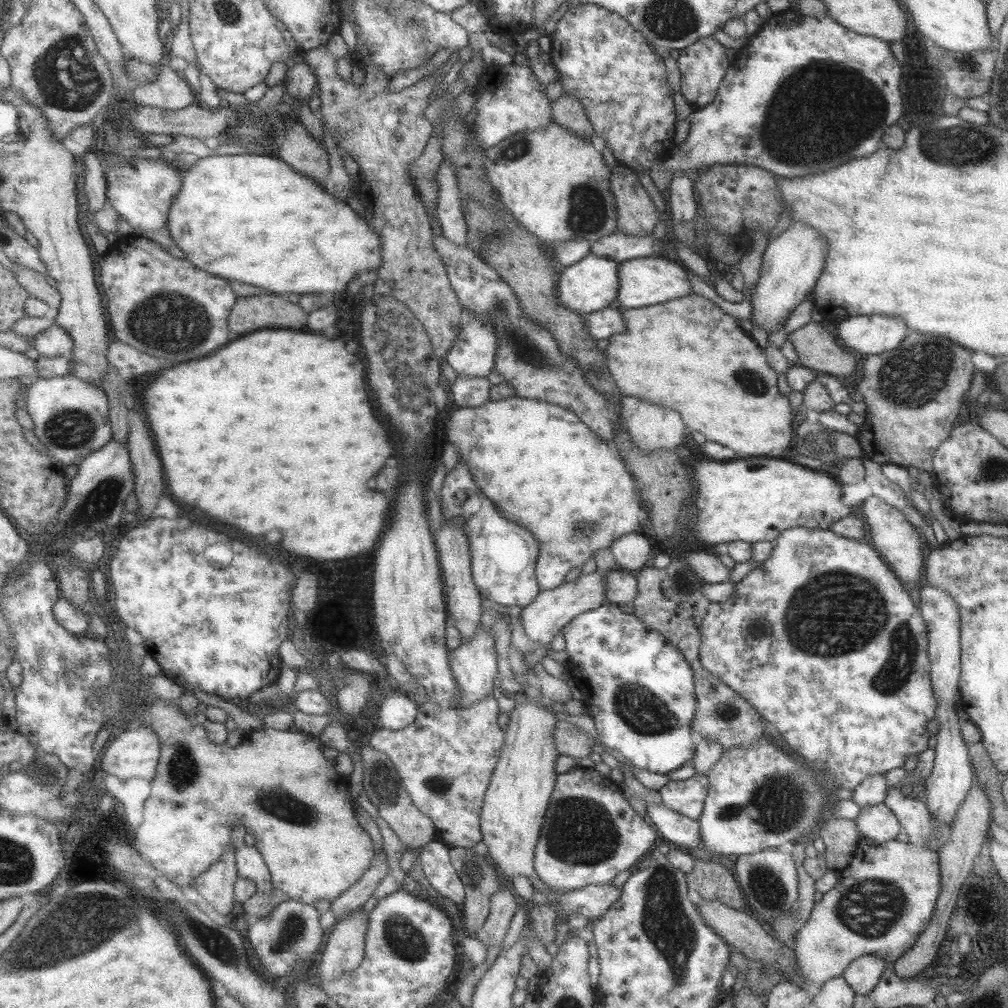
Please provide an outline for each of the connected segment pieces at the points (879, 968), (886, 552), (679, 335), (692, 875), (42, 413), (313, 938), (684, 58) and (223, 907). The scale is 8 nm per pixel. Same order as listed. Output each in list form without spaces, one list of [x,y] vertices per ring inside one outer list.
[[[862,955],[853,960],[843,972],[842,978],[854,994],[866,995],[877,985],[881,974],[891,963],[872,955]]]
[[[869,496],[861,504],[858,504],[857,514],[862,518],[865,527],[869,528],[869,538],[873,542],[872,547],[888,563],[897,578],[903,582],[906,588],[908,586],[918,588],[917,582],[923,576],[921,575],[921,568],[923,568],[923,554],[920,545],[923,542],[921,531],[916,530],[901,514],[901,511],[875,496]]]
[[[693,292],[687,293],[685,296],[666,300],[662,303],[650,304],[641,308],[618,308],[621,313],[621,318],[624,322],[624,330],[618,333],[609,335],[608,345],[601,350],[604,356],[606,372],[611,375],[615,386],[620,394],[625,396],[634,396],[639,400],[645,400],[654,404],[659,404],[663,408],[671,408],[679,413],[683,424],[687,424],[689,430],[697,430],[701,432],[706,440],[715,441],[717,444],[722,444],[724,447],[735,450],[741,458],[743,456],[773,456],[773,454],[783,454],[783,450],[787,448],[789,440],[791,440],[791,430],[795,423],[791,416],[791,409],[787,396],[779,393],[776,385],[777,374],[773,371],[765,361],[765,353],[761,347],[753,341],[751,335],[746,333],[735,323],[735,319],[726,314],[717,307],[712,301],[699,294]]]
[[[695,860],[693,868],[686,873],[685,878],[688,890],[695,890],[706,901],[716,900],[740,911],[745,906],[733,872],[721,864]]]
[[[71,374],[37,378],[27,388],[26,408],[34,422],[34,434],[63,466],[79,466],[91,454],[114,440],[110,400],[106,389]]]
[[[293,899],[283,901],[271,914],[261,920],[251,920],[247,923],[249,943],[255,952],[255,958],[267,971],[267,977],[273,980],[281,976],[290,975],[299,964],[314,958],[314,954],[321,948],[323,931],[321,929],[321,913],[316,906],[297,902]]]
[[[703,37],[686,48],[681,48],[674,57],[680,72],[679,92],[687,103],[694,104],[699,109],[703,108],[713,100],[725,71],[731,68],[730,61],[725,55],[725,47],[712,37]]]
[[[230,847],[217,864],[214,864],[205,874],[202,874],[194,885],[200,896],[221,916],[229,919],[231,910],[235,908],[236,886],[238,882],[238,861],[236,860],[236,848]]]

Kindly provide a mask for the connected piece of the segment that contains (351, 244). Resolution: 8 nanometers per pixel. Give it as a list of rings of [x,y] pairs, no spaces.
[[[253,151],[236,155],[213,155],[199,158],[194,164],[185,170],[182,190],[175,195],[173,207],[170,210],[169,223],[166,224],[168,232],[174,244],[184,252],[186,259],[198,265],[199,268],[223,276],[227,280],[239,280],[245,284],[258,286],[262,291],[284,295],[296,292],[298,295],[311,293],[336,293],[347,288],[347,284],[355,278],[355,274],[367,273],[369,270],[377,269],[382,265],[382,240],[378,232],[371,228],[365,219],[361,219],[357,212],[347,204],[346,200],[338,200],[334,193],[326,190],[325,184],[319,184],[314,178],[305,176],[298,172],[287,161],[283,160],[277,153],[270,151]]]

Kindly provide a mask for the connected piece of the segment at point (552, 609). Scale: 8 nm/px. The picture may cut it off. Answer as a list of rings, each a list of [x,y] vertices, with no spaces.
[[[596,569],[587,575],[579,575],[574,581],[561,583],[553,590],[541,590],[538,597],[519,613],[519,622],[526,636],[538,642],[539,646],[547,646],[574,616],[603,605],[606,602],[603,593],[604,574],[608,572],[609,569]]]

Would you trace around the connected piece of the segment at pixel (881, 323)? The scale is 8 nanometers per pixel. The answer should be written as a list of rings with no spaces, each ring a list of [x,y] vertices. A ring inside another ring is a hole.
[[[873,314],[845,318],[837,324],[836,329],[841,344],[861,355],[893,350],[909,331],[900,318]]]

